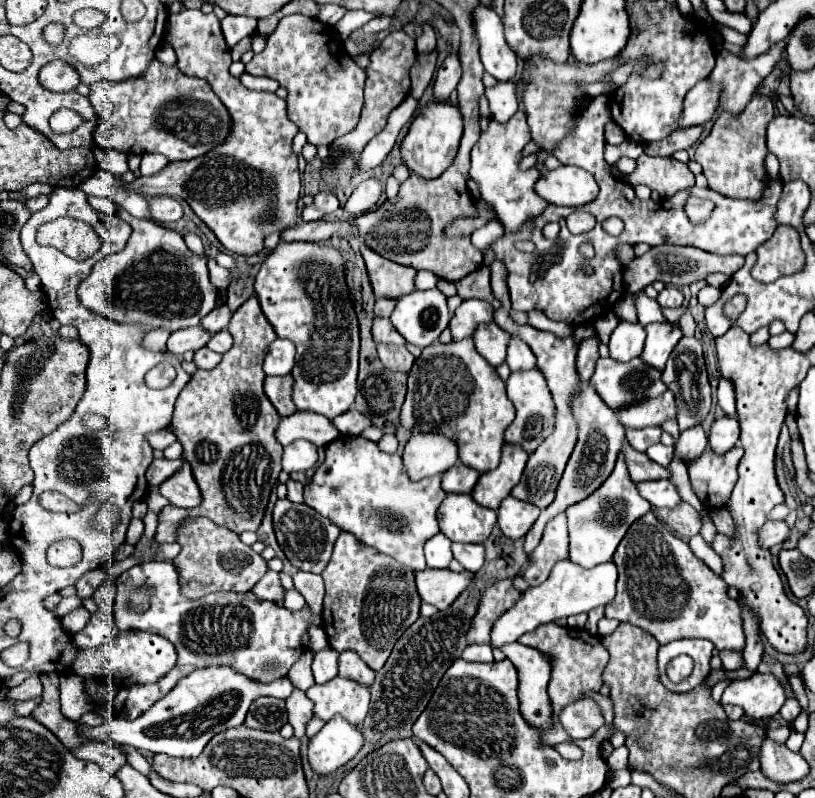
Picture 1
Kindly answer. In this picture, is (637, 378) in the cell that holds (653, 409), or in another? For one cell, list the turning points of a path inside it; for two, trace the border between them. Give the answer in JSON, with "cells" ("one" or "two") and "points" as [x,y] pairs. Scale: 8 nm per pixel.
{"cells":"two","points":[[616,414],[622,413],[626,408],[630,409],[633,405],[638,405],[646,400],[658,399],[664,395],[667,389]]}

